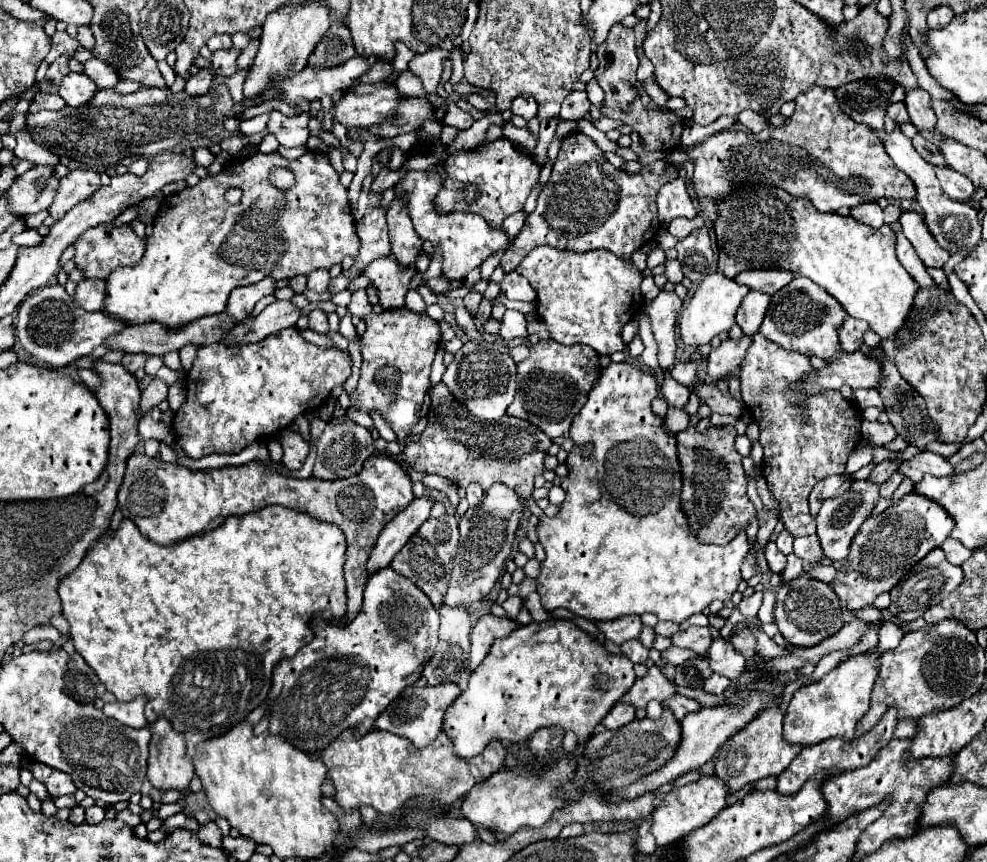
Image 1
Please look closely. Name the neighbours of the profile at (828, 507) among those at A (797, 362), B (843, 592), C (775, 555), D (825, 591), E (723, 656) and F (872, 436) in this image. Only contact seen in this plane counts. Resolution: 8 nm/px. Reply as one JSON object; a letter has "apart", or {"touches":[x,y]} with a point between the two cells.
{"A":{"touches":[815,525]},"B":{"touches":[855,536]},"C":"apart","D":"apart","E":"apart","F":"apart"}

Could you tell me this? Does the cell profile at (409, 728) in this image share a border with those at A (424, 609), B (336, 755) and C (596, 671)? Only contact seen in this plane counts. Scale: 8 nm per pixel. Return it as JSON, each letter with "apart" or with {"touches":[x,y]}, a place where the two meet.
{"A":{"touches":[389,704]},"B":{"touches":[408,739]},"C":{"touches":[447,708]}}

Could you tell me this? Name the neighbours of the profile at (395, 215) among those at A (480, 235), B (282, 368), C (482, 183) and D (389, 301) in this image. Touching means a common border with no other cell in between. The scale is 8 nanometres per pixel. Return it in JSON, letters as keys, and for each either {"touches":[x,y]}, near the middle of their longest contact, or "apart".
{"A":{"touches":[410,218]},"B":"apart","C":"apart","D":{"touches":[399,264]}}

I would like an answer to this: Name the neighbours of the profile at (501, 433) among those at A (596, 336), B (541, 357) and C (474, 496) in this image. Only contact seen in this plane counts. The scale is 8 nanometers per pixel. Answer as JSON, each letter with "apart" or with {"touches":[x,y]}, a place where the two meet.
{"A":"apart","B":{"touches":[532,424]},"C":{"touches":[477,483]}}

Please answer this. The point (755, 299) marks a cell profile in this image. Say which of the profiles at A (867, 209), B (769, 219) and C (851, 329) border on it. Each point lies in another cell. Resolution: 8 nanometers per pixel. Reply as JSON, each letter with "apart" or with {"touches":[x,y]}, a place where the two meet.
{"A":"apart","B":"apart","C":"apart"}

